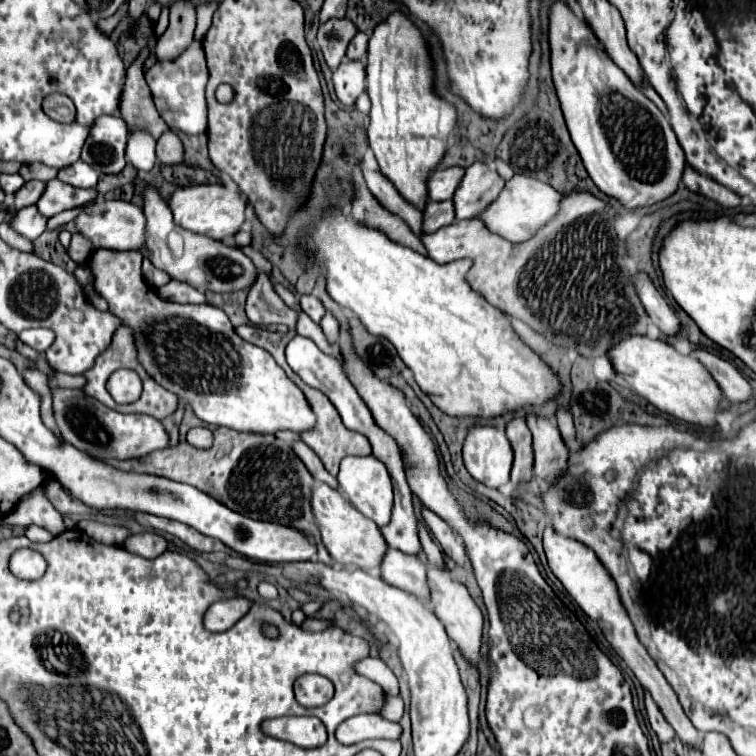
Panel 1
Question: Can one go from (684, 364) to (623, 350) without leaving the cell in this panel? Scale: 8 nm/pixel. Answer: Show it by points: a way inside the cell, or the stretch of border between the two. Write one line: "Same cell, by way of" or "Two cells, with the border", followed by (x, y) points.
Same cell, by way of (651, 370)

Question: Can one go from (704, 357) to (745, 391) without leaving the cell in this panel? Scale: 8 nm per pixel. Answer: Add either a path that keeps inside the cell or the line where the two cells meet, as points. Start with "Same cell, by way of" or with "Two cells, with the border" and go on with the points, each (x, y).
Same cell, by way of (732, 377)

